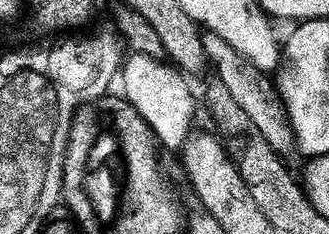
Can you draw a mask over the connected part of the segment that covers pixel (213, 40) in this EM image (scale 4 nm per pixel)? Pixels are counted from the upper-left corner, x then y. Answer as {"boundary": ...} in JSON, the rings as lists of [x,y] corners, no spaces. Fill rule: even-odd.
{"boundary":[[[205,32],[202,41],[209,64],[216,67],[219,84],[227,87],[228,93],[236,100],[251,128],[258,131],[257,136],[279,155],[287,155],[286,153],[290,151],[292,153],[296,145],[294,132],[286,118],[285,110],[281,107],[281,102],[276,98],[273,82],[271,80],[269,82],[267,80],[269,78],[257,66],[249,63],[218,34]]]}

